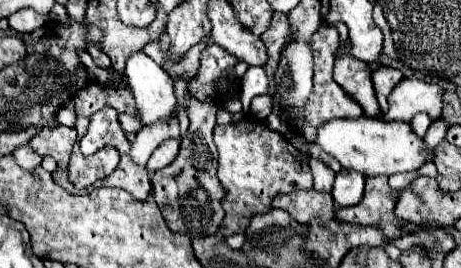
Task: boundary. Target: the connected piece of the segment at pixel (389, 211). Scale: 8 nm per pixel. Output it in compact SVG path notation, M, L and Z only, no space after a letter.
M371 176L365 184L365 196L355 208L339 208L337 218L351 224L361 226L381 226L383 234L389 240L407 236L409 232L421 230L421 228L437 228L437 222L425 222L425 224L413 224L399 220L395 216L395 202L399 200L401 190L393 190L387 184L387 176Z

